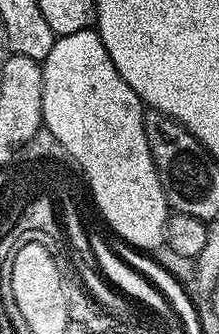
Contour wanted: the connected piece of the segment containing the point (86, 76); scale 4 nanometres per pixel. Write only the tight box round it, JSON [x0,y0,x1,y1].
[41,28,171,250]

